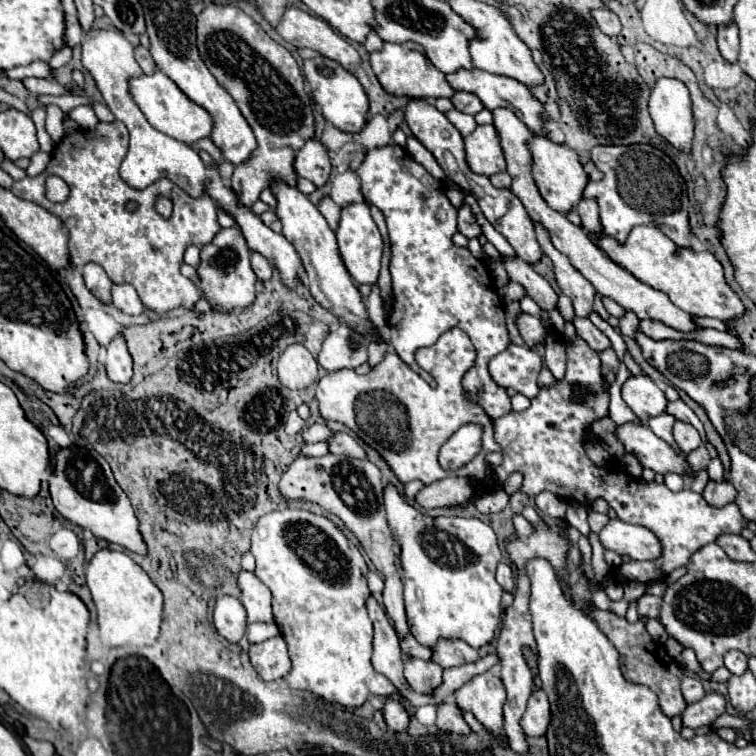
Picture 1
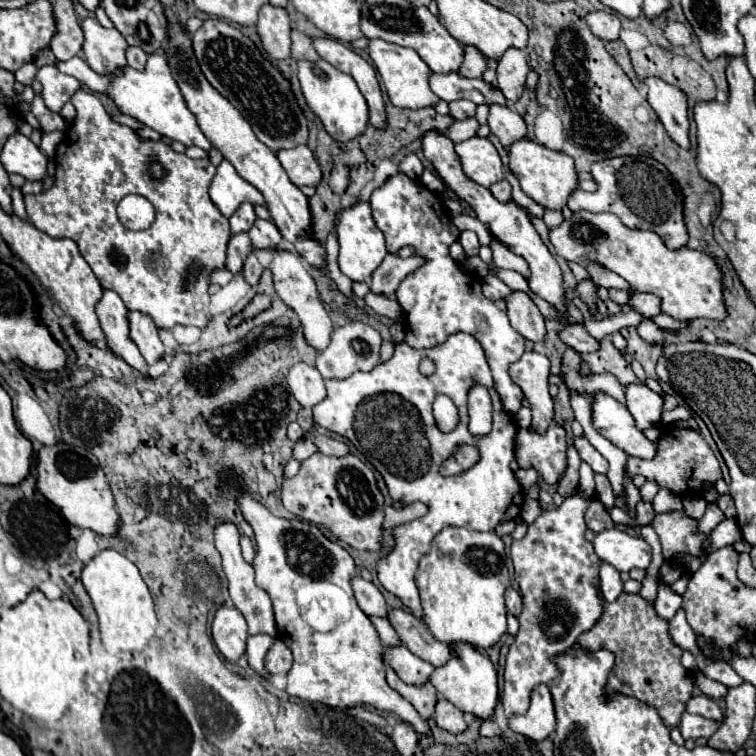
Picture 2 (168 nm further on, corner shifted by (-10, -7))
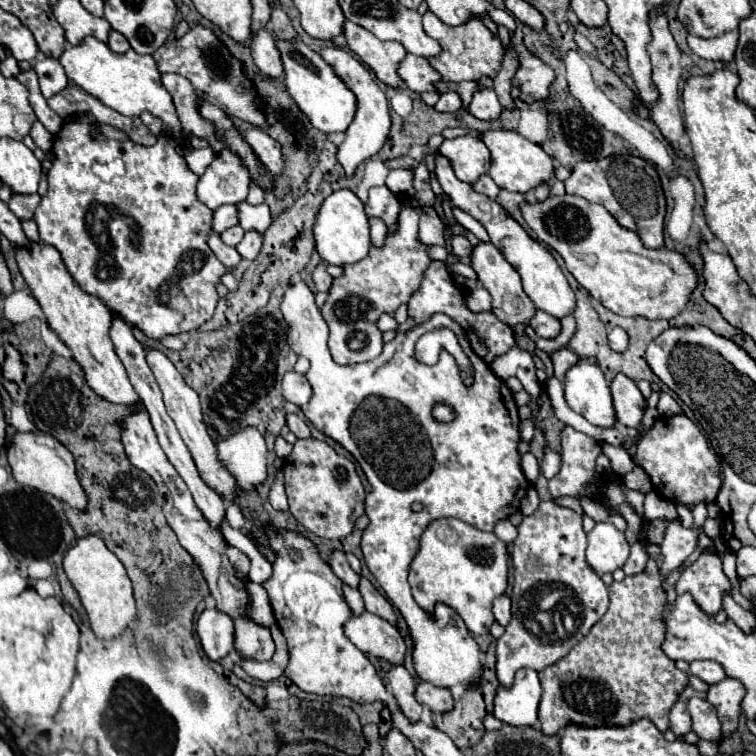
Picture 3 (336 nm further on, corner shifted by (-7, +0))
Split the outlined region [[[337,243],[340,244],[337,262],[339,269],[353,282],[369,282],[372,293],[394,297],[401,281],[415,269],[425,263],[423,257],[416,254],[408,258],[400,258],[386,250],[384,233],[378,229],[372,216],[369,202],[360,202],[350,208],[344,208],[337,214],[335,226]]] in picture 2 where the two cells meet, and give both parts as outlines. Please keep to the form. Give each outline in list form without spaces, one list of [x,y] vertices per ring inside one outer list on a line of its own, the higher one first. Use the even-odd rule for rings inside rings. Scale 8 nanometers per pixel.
[[[356,202],[352,207],[340,211],[337,214],[335,233],[337,243],[340,244],[339,255],[337,255],[339,269],[353,282],[369,282],[372,273],[380,267],[388,255],[384,233],[374,222],[369,202]]]
[[[388,253],[380,267],[372,273],[372,278],[369,280],[371,292],[376,295],[394,297],[397,287],[406,275],[418,269],[423,263],[425,263],[423,257],[418,257],[416,254],[412,257],[400,258]]]

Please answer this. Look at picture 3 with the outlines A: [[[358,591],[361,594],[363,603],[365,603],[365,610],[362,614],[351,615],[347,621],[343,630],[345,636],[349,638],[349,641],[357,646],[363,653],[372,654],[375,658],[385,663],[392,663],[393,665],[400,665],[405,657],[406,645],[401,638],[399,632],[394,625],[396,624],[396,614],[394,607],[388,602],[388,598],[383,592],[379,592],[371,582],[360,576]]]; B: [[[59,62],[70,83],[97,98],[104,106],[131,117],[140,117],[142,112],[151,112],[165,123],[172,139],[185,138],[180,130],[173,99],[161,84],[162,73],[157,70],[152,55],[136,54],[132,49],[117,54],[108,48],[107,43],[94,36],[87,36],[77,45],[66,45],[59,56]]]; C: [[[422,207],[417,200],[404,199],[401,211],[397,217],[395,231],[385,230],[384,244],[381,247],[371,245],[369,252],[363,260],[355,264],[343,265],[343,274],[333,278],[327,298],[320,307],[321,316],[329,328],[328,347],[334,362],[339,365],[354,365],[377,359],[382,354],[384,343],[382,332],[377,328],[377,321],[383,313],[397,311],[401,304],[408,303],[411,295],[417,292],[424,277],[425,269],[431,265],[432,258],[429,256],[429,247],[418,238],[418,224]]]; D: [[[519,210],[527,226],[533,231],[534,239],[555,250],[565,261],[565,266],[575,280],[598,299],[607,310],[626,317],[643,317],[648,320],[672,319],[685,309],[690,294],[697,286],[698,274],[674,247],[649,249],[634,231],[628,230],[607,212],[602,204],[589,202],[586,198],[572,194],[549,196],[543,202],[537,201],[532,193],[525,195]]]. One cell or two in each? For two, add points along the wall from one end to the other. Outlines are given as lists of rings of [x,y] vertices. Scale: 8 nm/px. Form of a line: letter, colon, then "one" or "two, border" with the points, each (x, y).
A: two, border (365, 609), (380, 616), (394, 624)
B: one
C: one
D: one

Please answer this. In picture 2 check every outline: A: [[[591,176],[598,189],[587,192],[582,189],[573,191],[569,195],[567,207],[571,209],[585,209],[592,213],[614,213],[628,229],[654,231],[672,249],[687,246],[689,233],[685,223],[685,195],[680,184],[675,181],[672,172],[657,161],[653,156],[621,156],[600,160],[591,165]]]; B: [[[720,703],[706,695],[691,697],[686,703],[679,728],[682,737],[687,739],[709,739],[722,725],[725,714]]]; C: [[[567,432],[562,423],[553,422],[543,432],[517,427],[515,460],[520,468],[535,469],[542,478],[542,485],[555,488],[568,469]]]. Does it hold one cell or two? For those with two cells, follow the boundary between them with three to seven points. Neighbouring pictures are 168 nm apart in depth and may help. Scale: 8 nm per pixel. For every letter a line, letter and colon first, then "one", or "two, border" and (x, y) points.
A: one
B: two, border (686, 712), (700, 714), (708, 718), (722, 719)
C: one

